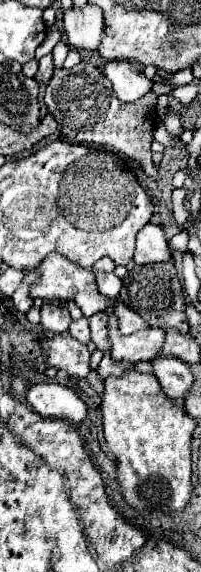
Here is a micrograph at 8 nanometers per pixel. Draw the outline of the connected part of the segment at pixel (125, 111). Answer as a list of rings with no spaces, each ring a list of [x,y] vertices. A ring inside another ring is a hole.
[[[81,61],[73,69],[55,69],[45,91],[45,105],[49,113],[57,119],[59,129],[65,137],[81,145],[91,143],[123,153],[129,159],[135,159],[151,179],[161,181],[159,169],[151,163],[151,129],[157,115],[155,103],[157,95],[153,91],[149,91],[135,103],[123,103],[115,99],[107,77],[95,65],[85,61]]]

